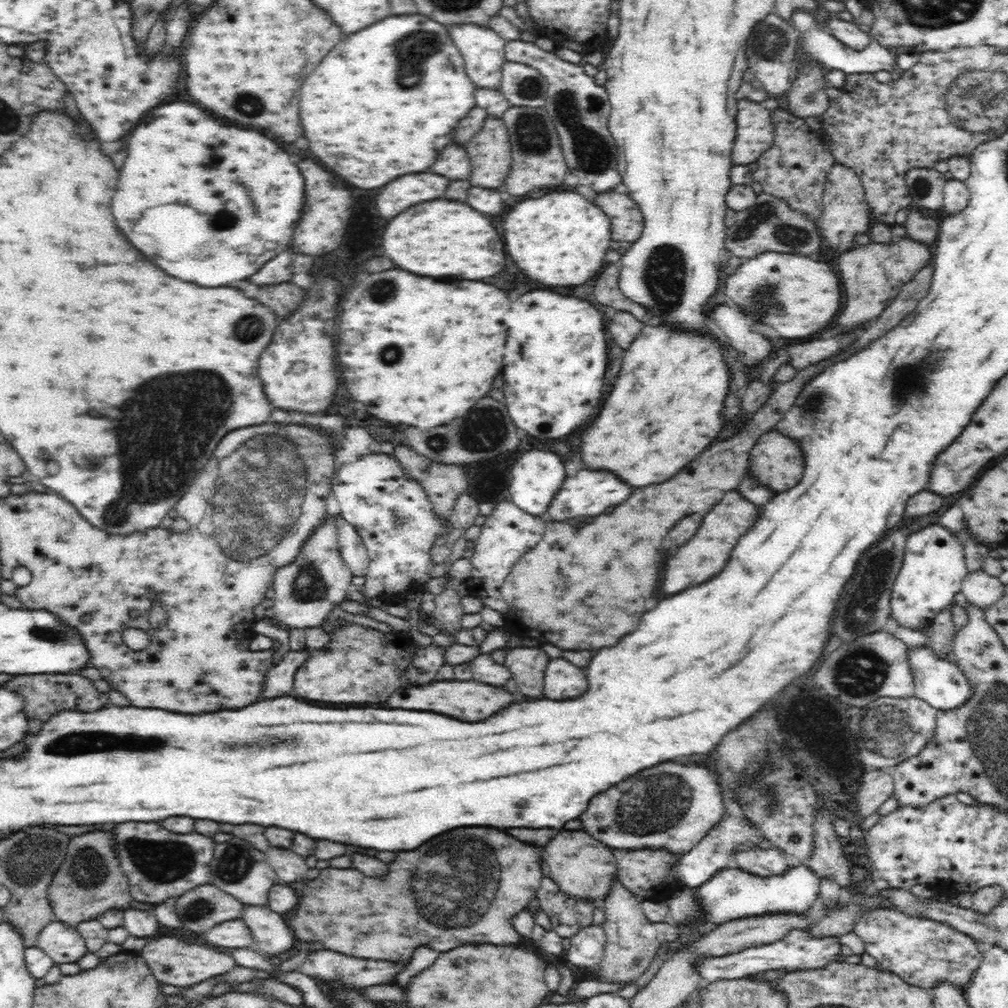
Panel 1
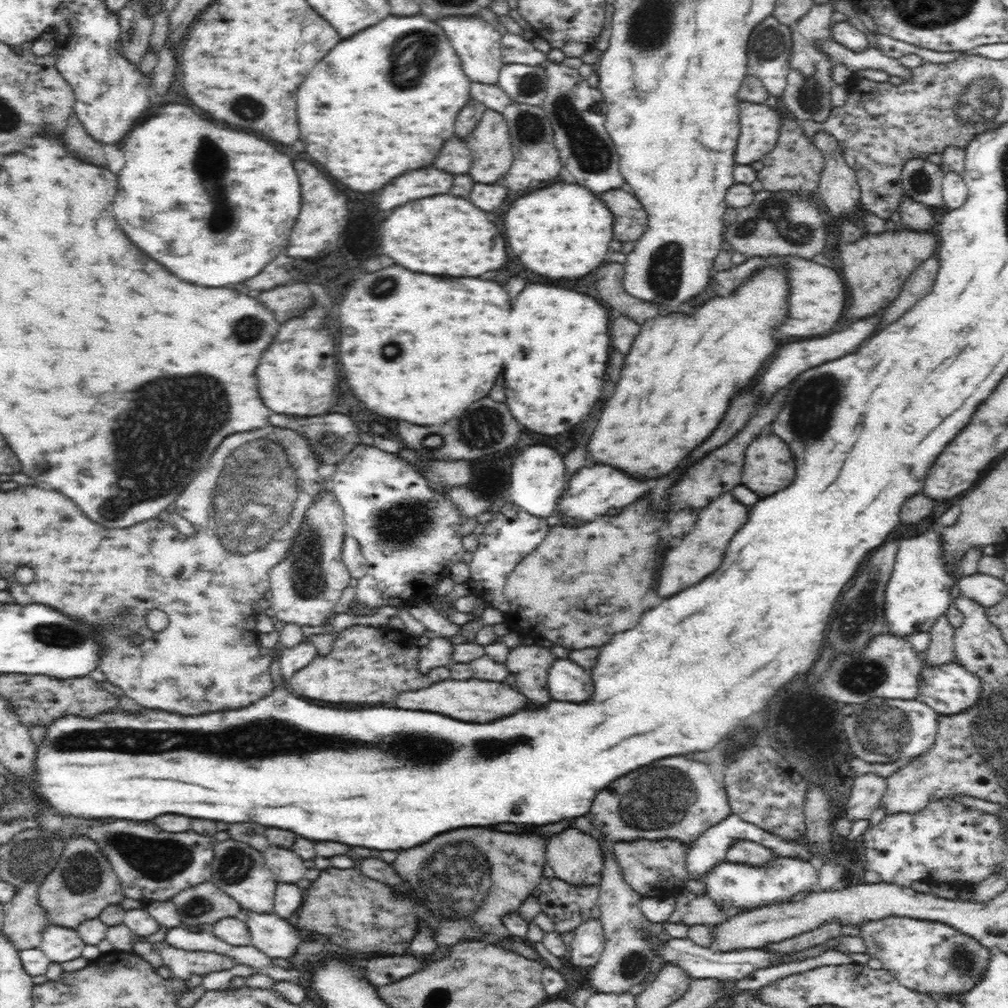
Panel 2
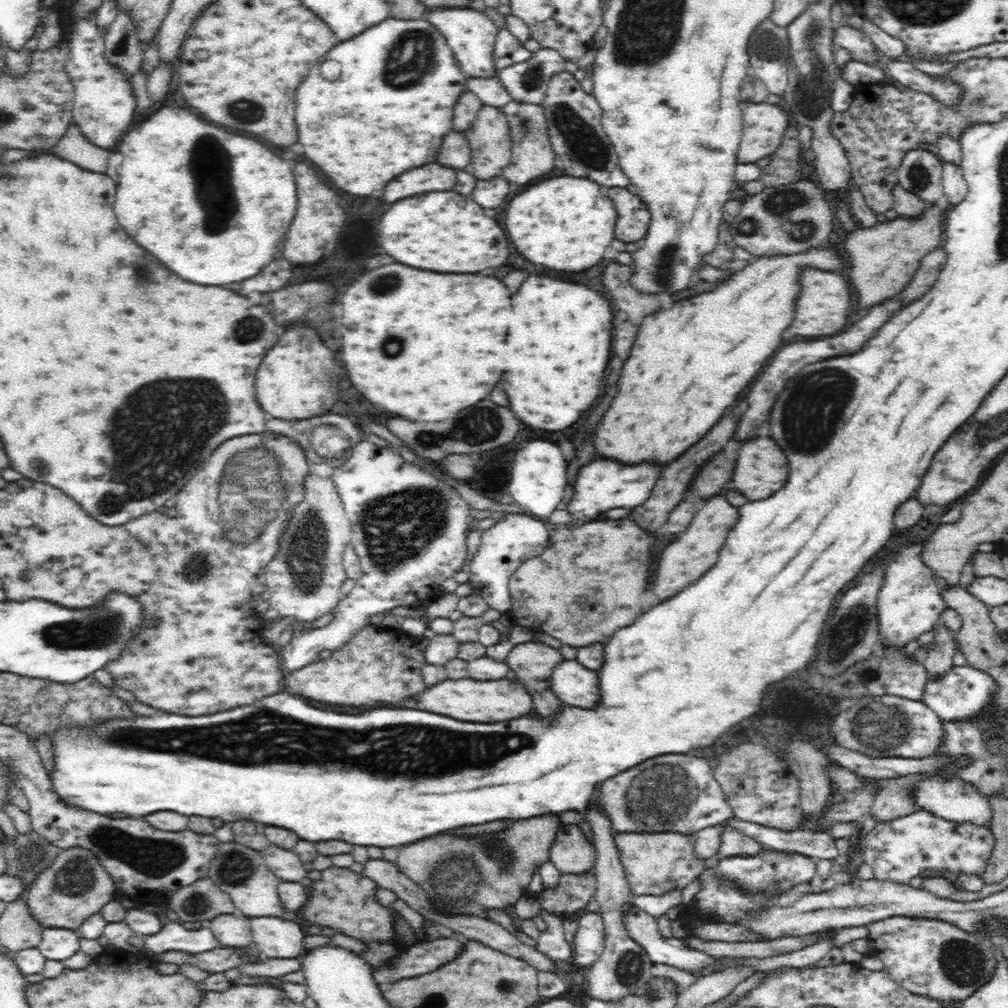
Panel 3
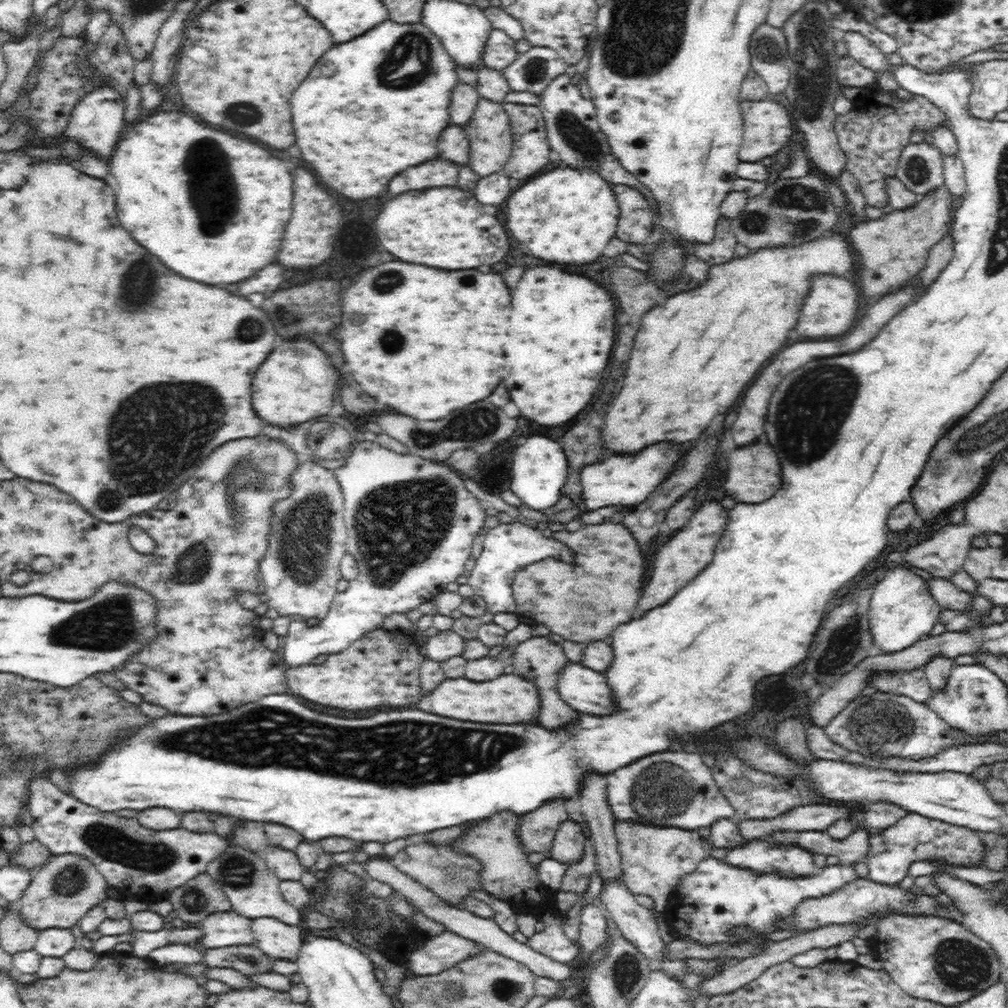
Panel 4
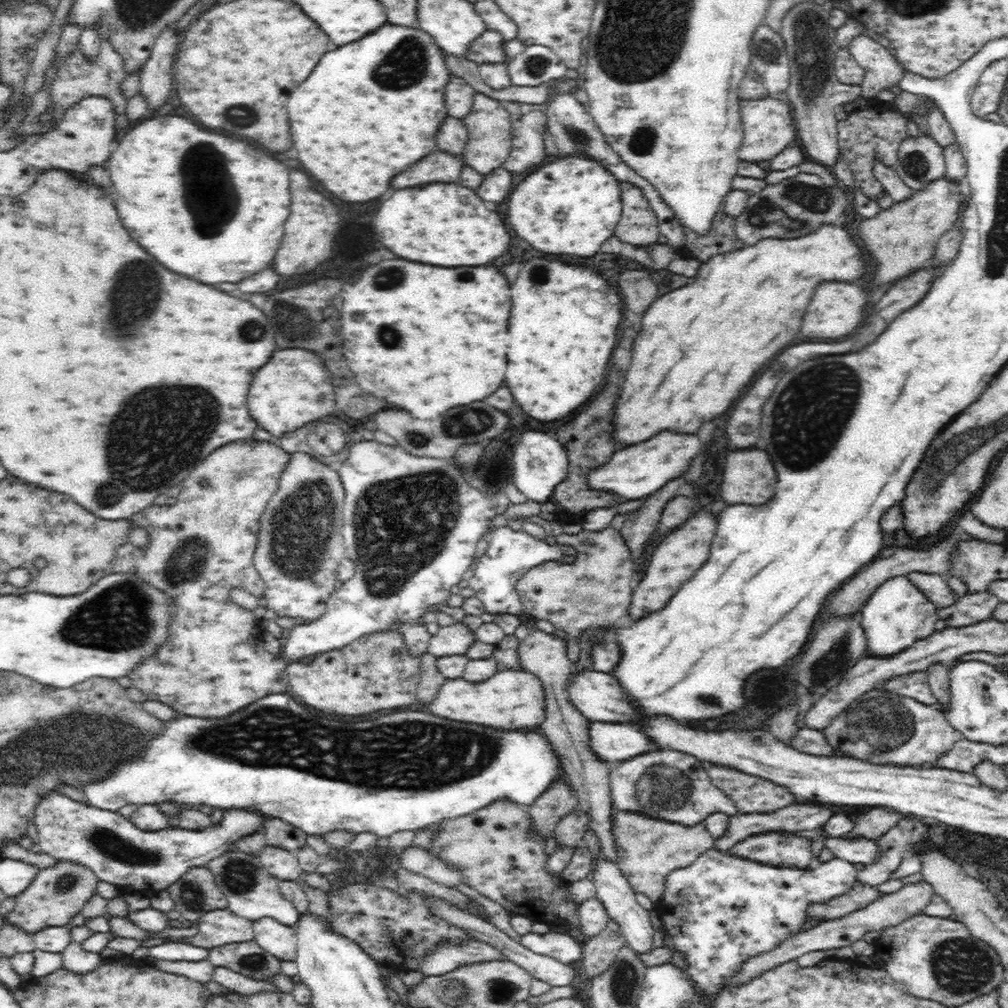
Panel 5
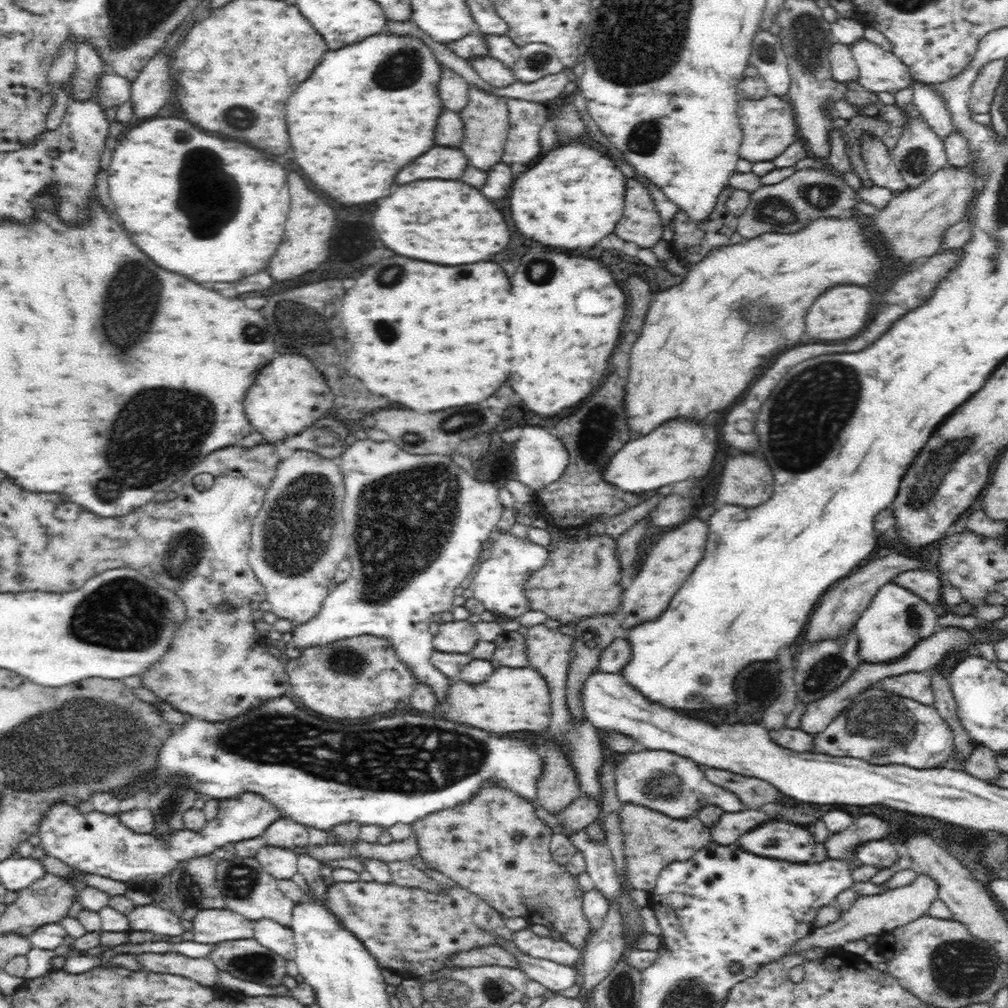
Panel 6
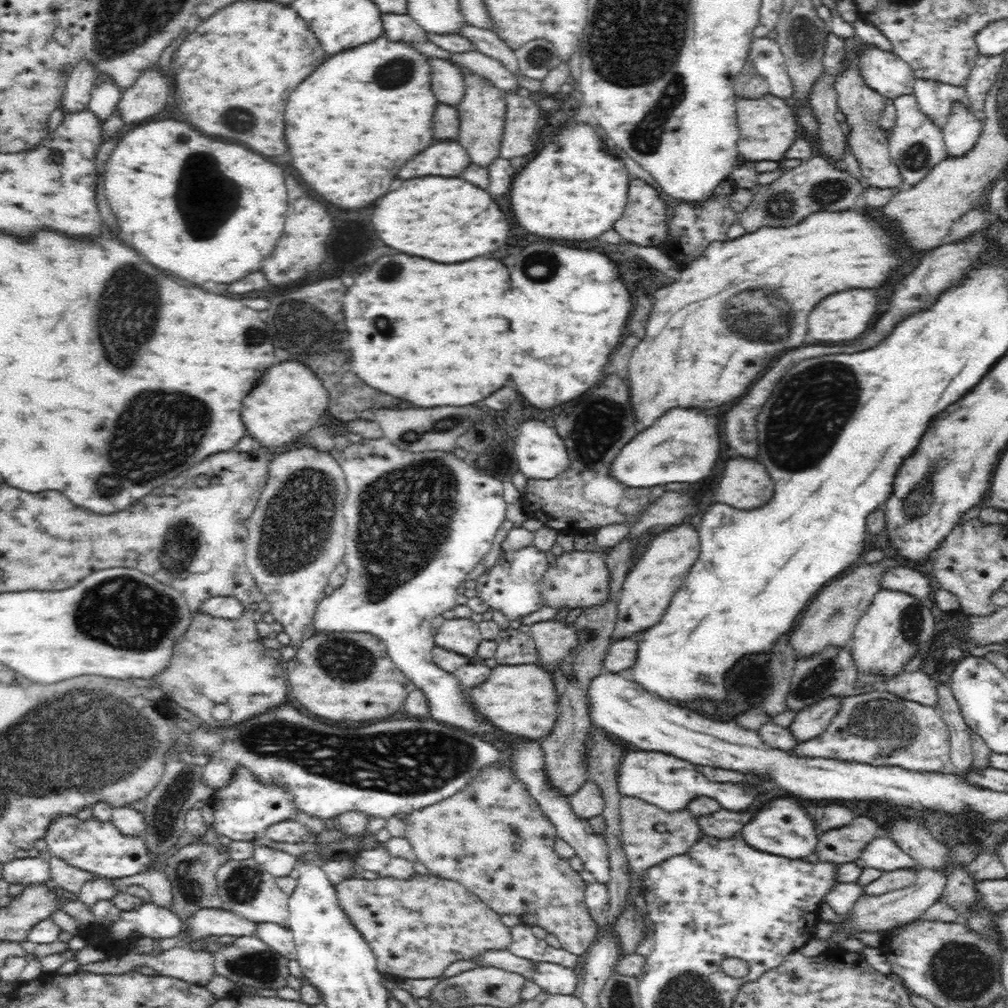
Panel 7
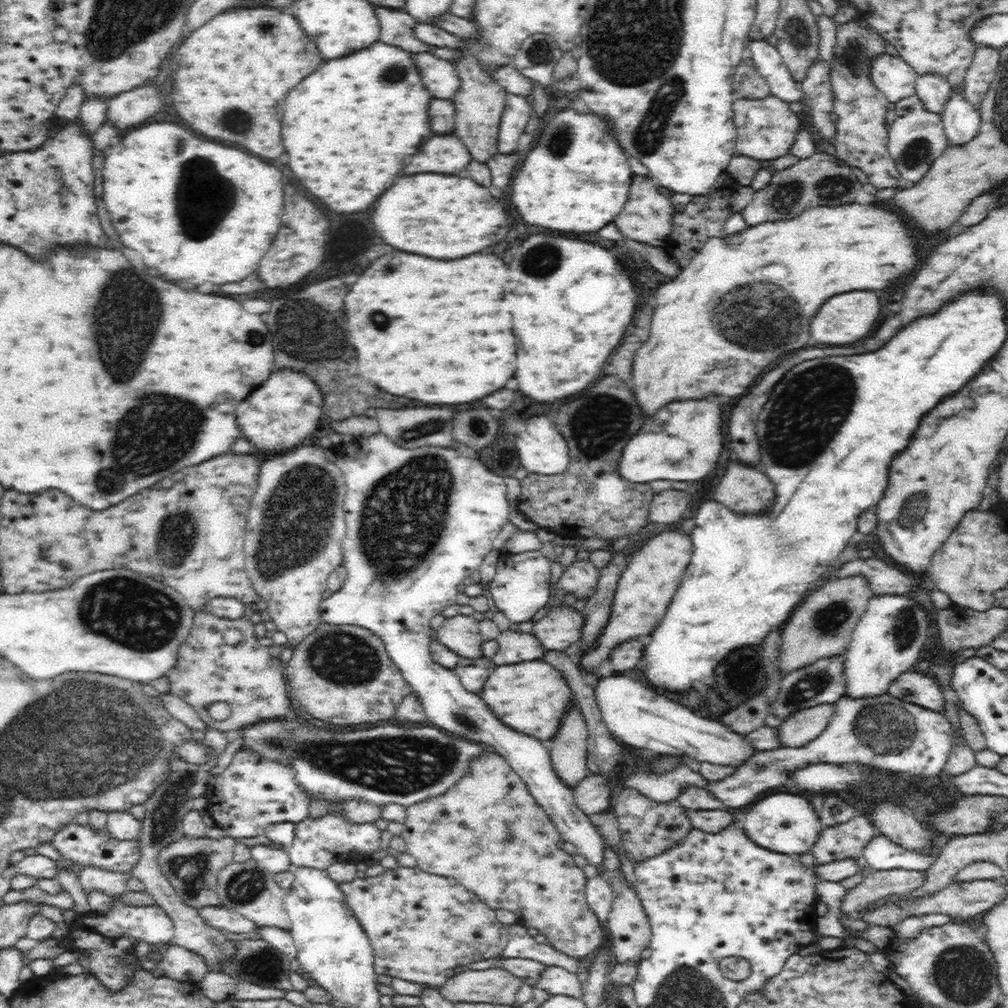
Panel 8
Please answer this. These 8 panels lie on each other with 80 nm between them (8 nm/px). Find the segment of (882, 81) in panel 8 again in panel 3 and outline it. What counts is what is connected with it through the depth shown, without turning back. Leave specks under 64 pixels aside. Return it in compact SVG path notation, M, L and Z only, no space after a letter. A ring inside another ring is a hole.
M840 24L836 26L833 42L835 47L846 48L853 61L877 66L876 47L861 31Z

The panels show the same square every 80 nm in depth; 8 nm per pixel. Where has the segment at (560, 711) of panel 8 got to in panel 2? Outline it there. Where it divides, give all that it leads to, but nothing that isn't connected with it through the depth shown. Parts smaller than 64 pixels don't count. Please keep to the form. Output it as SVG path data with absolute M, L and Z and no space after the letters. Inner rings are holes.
M443 680L418 692L398 694L398 708L426 708L426 712L442 712L444 716L454 716L456 720L470 720L482 724L482 720L498 720L510 716L528 704L526 696L512 690L504 682L486 680Z

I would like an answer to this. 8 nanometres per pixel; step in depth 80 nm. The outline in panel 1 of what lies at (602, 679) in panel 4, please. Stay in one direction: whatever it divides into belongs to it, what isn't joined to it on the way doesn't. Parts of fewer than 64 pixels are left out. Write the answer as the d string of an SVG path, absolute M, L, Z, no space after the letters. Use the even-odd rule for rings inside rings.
M564 657L552 659L546 668L544 696L552 700L568 700L586 692L586 674Z

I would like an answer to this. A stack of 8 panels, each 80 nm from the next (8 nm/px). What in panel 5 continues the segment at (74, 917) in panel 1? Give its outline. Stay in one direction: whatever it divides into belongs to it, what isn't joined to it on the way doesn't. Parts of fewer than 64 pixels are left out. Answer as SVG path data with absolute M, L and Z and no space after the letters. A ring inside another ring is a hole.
M60 860L50 868L39 869L28 888L15 896L15 905L4 918L26 932L35 933L46 927L65 926L86 901L97 892L99 878L83 864Z

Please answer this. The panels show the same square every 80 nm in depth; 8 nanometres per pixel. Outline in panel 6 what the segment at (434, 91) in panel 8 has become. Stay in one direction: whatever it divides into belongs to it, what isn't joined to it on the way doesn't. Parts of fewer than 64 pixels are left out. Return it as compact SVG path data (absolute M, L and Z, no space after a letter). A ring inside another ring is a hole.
M441 65L441 75L437 89L440 98L442 98L442 104L448 110L459 113L466 106L469 99L469 88L470 84L464 80L464 77Z

